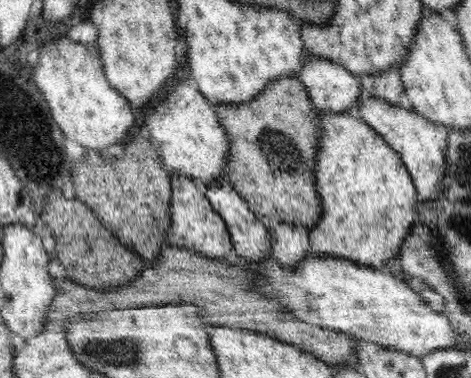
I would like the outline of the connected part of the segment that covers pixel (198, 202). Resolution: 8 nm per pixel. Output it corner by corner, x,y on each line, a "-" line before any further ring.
169,173
169,178
172,184
172,199
170,199
171,226
167,229
165,237
167,244
192,250
205,258
226,257
233,248
231,235
222,216
206,198
207,189
201,188
192,178
178,173

